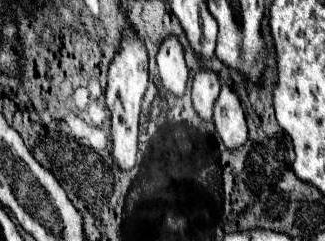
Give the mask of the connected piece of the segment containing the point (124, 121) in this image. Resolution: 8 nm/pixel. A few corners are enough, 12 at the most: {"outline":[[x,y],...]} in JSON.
{"outline":[[126,33],[110,63],[112,163],[130,171],[148,85],[148,55]]}

